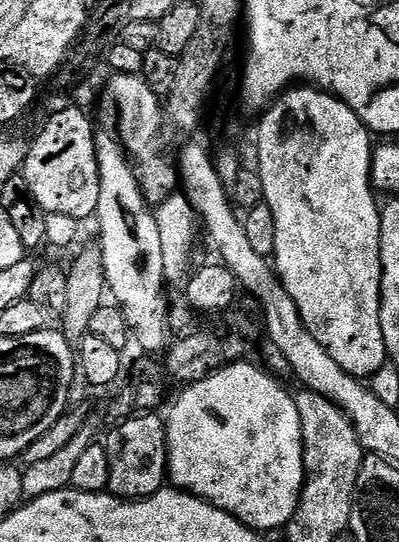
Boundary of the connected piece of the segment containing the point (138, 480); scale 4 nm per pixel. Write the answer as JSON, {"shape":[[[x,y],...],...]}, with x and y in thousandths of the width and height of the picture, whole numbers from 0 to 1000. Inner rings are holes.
{"shape":[[[353,764],[298,777],[273,801],[266,825],[273,841],[268,906],[296,923],[368,923],[414,899],[421,876],[421,786],[401,764]]]}

